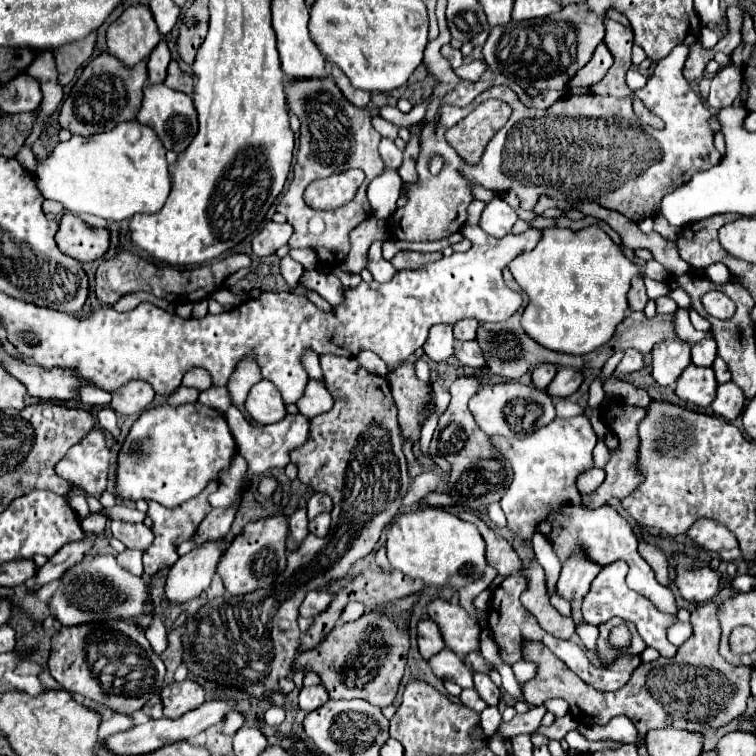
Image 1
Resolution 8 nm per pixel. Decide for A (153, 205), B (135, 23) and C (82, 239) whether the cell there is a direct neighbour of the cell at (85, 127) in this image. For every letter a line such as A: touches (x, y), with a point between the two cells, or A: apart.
A: touches (103, 132)
B: touches (122, 61)
C: apart

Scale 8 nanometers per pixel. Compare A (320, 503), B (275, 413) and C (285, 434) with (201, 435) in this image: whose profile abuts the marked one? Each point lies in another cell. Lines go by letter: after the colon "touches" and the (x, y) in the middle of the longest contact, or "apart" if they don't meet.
A: apart
B: apart
C: touches (231, 433)

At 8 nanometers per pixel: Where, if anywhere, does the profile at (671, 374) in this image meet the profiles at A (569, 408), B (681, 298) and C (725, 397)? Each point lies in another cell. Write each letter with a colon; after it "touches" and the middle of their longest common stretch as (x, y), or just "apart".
A: apart
B: apart
C: apart

